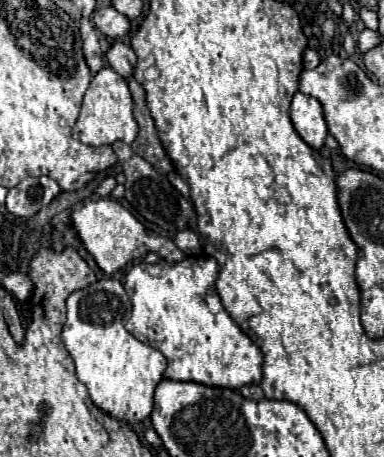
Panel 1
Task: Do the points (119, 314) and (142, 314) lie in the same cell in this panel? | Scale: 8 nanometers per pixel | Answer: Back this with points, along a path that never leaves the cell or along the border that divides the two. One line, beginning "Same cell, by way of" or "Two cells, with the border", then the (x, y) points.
Two cells, with the border (122, 281), (132, 305), (132, 313), (125, 327), (133, 337), (154, 347), (157, 351), (161, 351), (167, 358), (164, 378)

